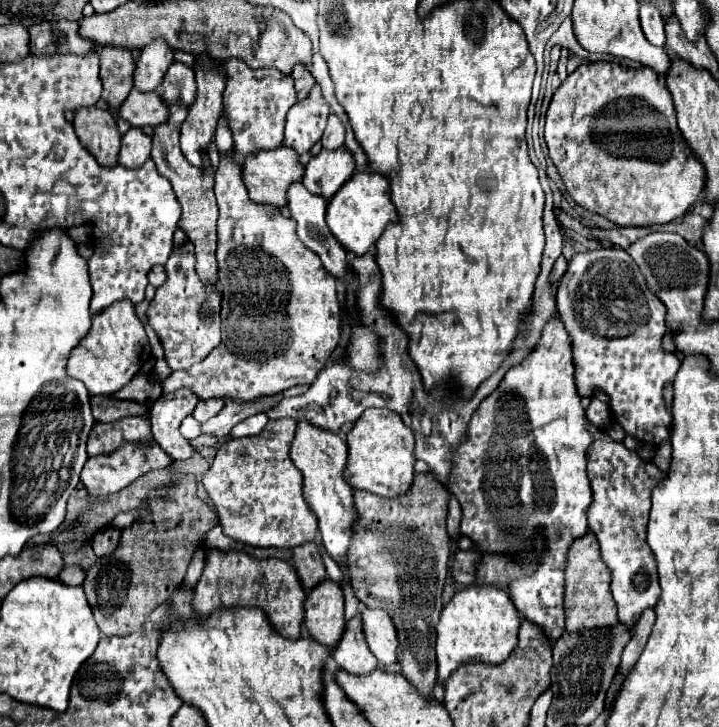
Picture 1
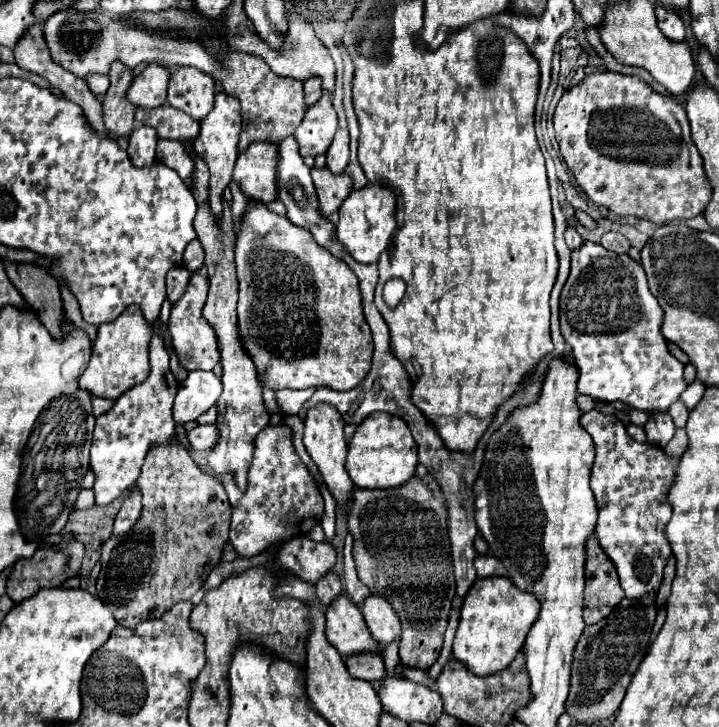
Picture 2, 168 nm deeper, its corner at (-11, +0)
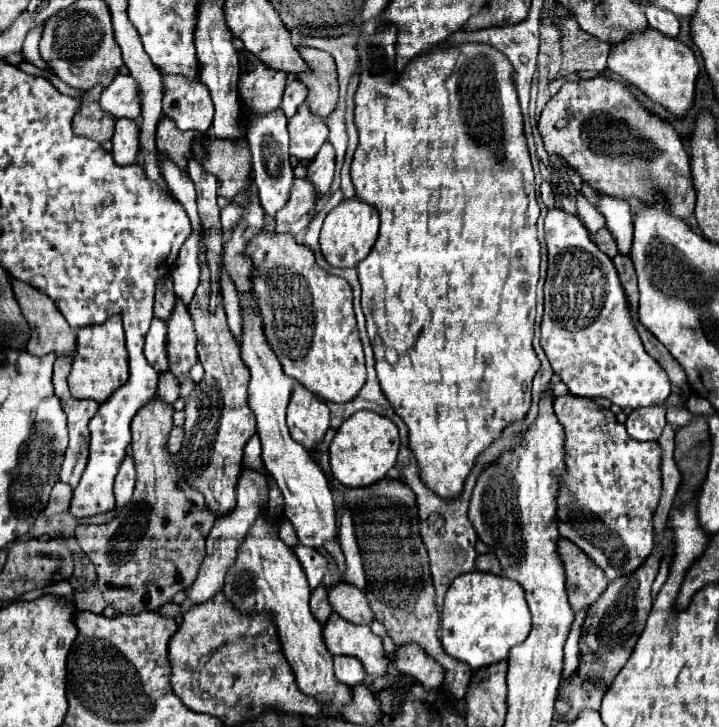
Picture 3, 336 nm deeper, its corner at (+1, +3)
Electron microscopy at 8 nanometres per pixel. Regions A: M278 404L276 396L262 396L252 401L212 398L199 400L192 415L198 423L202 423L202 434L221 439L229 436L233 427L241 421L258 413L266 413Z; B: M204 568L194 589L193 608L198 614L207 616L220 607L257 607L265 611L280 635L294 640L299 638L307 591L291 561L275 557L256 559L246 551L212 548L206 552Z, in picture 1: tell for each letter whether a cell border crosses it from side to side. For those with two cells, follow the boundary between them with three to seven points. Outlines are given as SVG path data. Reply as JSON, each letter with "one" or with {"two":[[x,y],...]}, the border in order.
{"A":{"two":[[224,399],[224,404],[217,414],[202,424]]},"B":"one"}

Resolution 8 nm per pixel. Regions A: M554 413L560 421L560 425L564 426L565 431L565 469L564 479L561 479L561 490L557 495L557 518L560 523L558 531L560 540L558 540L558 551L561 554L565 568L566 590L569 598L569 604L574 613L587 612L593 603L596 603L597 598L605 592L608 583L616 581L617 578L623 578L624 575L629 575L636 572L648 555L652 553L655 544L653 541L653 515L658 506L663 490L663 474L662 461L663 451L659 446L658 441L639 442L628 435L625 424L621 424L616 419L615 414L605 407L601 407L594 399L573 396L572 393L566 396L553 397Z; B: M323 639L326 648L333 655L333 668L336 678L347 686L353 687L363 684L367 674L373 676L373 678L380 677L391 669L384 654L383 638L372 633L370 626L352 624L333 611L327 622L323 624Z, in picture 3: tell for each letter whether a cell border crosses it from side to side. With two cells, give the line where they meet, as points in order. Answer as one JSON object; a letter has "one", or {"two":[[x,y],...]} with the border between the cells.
{"A":{"two":[[561,537],[566,537],[578,546],[603,571],[609,581]]},"B":{"two":[[333,655],[344,654],[355,657],[367,673]]}}

